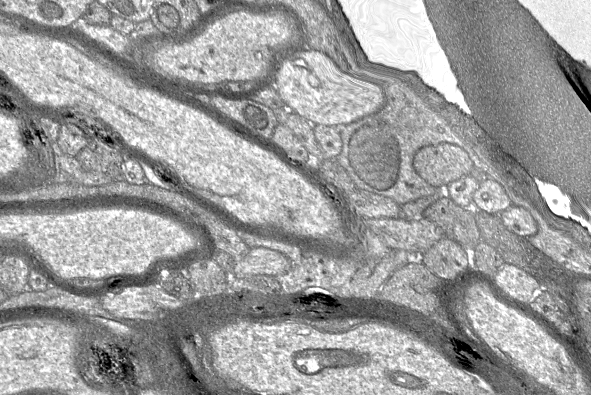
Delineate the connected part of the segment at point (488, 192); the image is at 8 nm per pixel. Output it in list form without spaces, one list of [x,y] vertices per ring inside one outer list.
[[[492,179],[480,180],[473,196],[472,208],[474,210],[500,214],[512,205],[511,199],[501,184]]]

